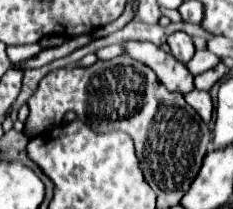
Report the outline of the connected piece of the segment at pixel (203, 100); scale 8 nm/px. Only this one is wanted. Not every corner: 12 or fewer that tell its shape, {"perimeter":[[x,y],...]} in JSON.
{"perimeter":[[198,89],[186,93],[186,103],[206,123],[214,107],[208,91]]}

